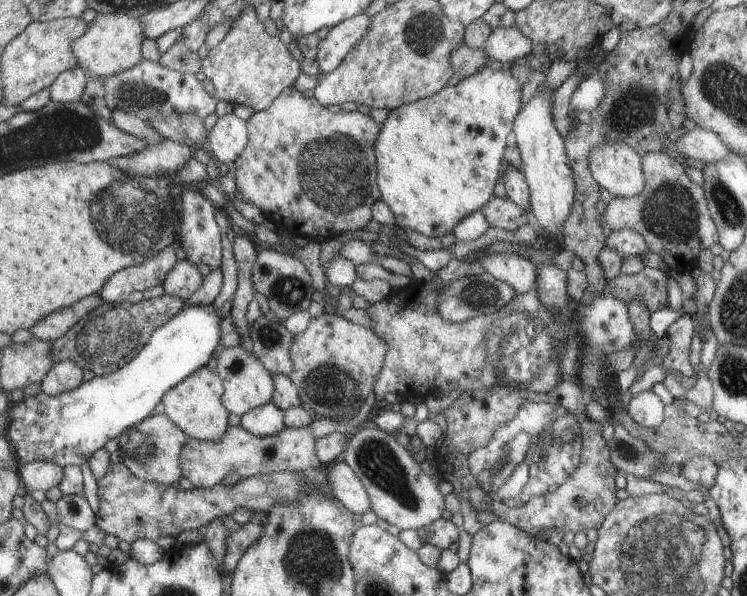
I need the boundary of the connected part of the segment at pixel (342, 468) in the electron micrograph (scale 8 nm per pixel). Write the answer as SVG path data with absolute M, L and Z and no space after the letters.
M340 459L327 466L326 472L334 498L357 514L364 515L371 511L371 501L366 488L345 461Z

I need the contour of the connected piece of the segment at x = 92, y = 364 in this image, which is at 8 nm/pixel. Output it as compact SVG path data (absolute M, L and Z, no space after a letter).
M168 294L142 300L134 305L126 301L106 302L72 326L64 337L51 342L51 362L56 365L69 359L79 368L91 370L98 377L111 376L112 372L127 368L129 362L148 344L156 330L183 311L184 306L185 302L178 296Z

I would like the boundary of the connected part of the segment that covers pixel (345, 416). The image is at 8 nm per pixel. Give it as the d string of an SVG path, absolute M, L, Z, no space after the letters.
M329 309L321 316L312 318L303 334L296 337L291 348L295 370L290 374L291 382L299 391L303 407L314 417L328 418L332 421L350 421L357 414L364 400L374 394L374 384L383 370L389 347L372 328L353 324L346 317L342 317L338 310Z

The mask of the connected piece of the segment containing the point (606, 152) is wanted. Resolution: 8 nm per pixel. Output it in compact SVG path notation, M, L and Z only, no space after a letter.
M605 143L589 157L591 173L612 197L634 197L644 189L643 162L635 149L623 143Z

